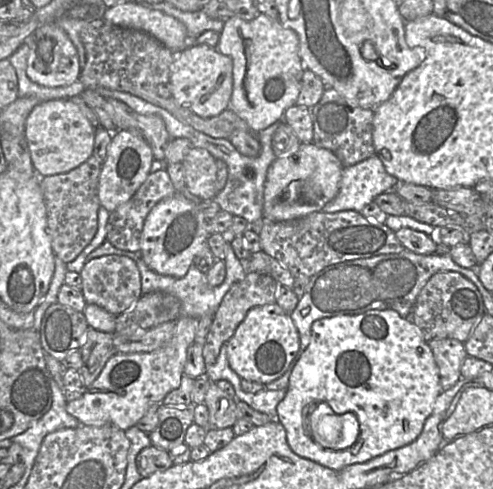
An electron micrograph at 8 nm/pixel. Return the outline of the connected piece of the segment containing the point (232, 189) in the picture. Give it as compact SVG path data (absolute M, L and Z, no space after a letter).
M103 87L96 88L94 91L103 96L105 99L113 98L123 102L139 114L155 114L160 116L164 121L171 139L187 138L190 140L194 148L204 148L210 152L215 159L224 161L228 170L227 182L223 189L216 194L213 200L220 206L221 210L229 212L232 215L242 217L249 223L254 223L263 219L264 185L268 168L276 158L272 150L272 137L281 121L277 121L266 129L256 133L261 149L258 156L249 157L239 153L228 138L214 138L200 132L190 125L181 122L164 108L153 105L130 93L110 90Z

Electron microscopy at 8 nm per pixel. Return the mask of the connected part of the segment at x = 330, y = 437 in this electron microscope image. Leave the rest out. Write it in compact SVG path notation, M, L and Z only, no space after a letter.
M326 403L310 413L309 431L314 440L328 449L347 449L359 438L359 422L352 412L336 414Z

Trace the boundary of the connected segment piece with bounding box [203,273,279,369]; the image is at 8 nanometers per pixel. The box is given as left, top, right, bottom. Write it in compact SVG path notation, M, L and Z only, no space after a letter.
M247 273L242 281L233 284L224 295L210 326L203 347L206 369L216 361L221 347L234 335L237 327L254 307L271 304L276 301L279 284L267 273Z

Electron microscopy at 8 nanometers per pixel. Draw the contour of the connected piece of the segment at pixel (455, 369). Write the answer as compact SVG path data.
M433 339L428 344L439 368L441 389L450 389L461 378L461 365L468 356L465 344L456 339Z

